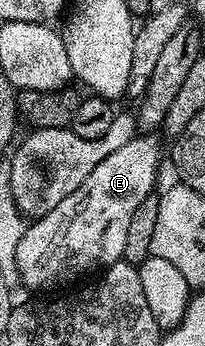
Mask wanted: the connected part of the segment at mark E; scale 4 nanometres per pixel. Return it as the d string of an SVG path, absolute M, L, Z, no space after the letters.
M138 135L126 143L126 147L118 147L114 155L106 155L90 176L86 183L78 187L54 211L35 218L25 228L20 236L18 251L16 252L16 270L20 276L19 284L28 289L40 289L36 291L52 291L55 285L64 285L67 281L75 279L79 273L88 273L91 269L103 271L115 261L123 258L123 248L126 246L126 231L129 230L131 215L139 206L142 199L153 193L156 186L156 168L160 165L160 141L156 135Z

